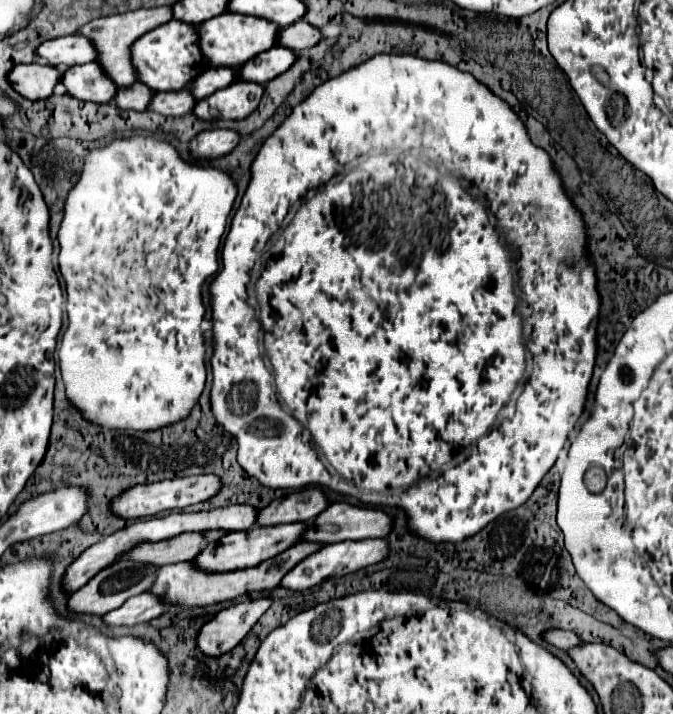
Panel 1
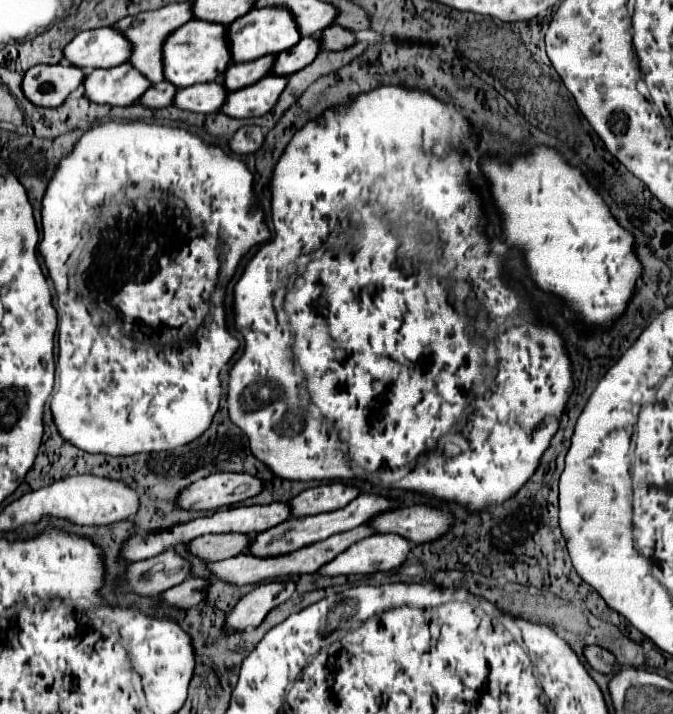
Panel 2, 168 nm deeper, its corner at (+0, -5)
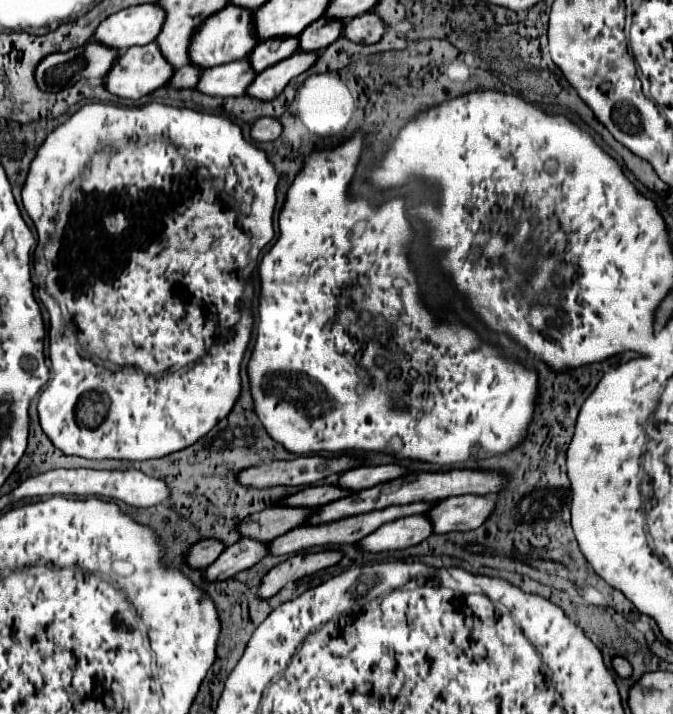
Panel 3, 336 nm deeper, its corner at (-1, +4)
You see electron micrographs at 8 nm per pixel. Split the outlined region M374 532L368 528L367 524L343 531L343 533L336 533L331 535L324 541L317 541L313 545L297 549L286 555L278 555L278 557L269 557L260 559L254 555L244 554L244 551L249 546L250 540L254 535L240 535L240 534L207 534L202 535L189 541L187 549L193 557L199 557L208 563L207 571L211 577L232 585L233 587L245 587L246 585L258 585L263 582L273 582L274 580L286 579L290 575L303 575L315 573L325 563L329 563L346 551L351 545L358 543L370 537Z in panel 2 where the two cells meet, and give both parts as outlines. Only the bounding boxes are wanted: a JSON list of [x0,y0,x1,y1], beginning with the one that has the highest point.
[[207,524,374,587],[187,534,254,563]]

